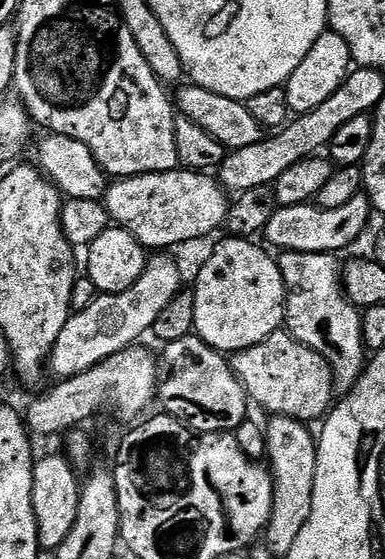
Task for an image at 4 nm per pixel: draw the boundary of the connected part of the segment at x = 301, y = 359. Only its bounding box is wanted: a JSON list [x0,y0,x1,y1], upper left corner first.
[230,329,336,424]

